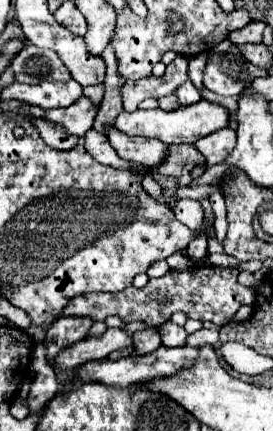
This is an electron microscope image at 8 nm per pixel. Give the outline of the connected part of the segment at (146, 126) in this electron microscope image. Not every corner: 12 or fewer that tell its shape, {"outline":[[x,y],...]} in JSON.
{"outline":[[199,101],[175,111],[121,113],[115,127],[167,145],[229,125],[229,109]]}

